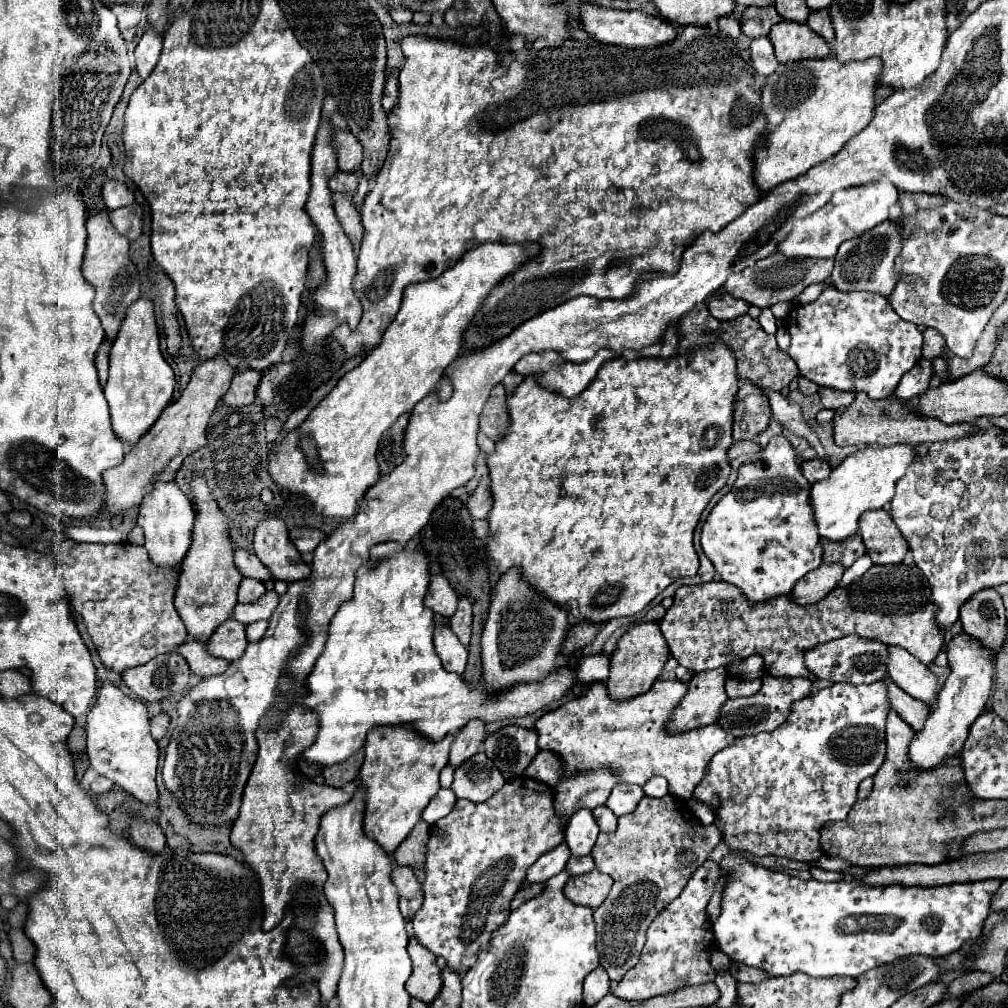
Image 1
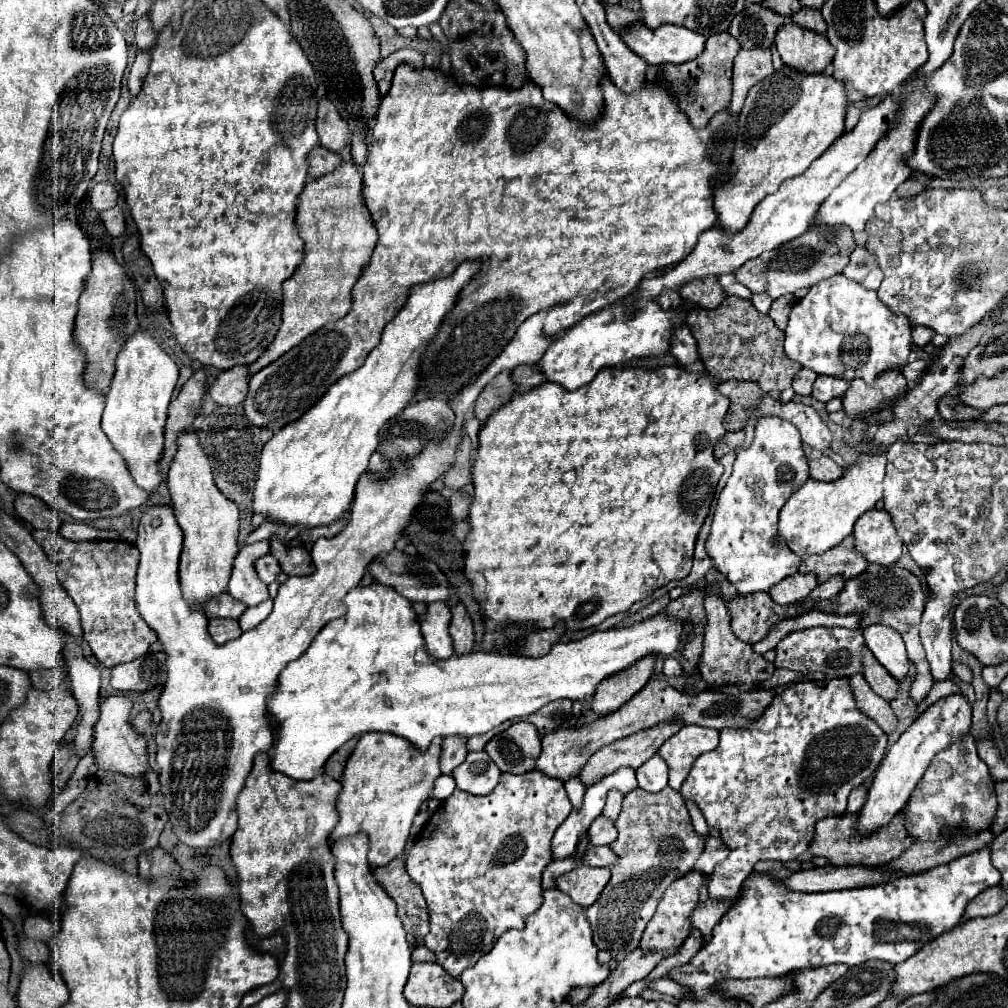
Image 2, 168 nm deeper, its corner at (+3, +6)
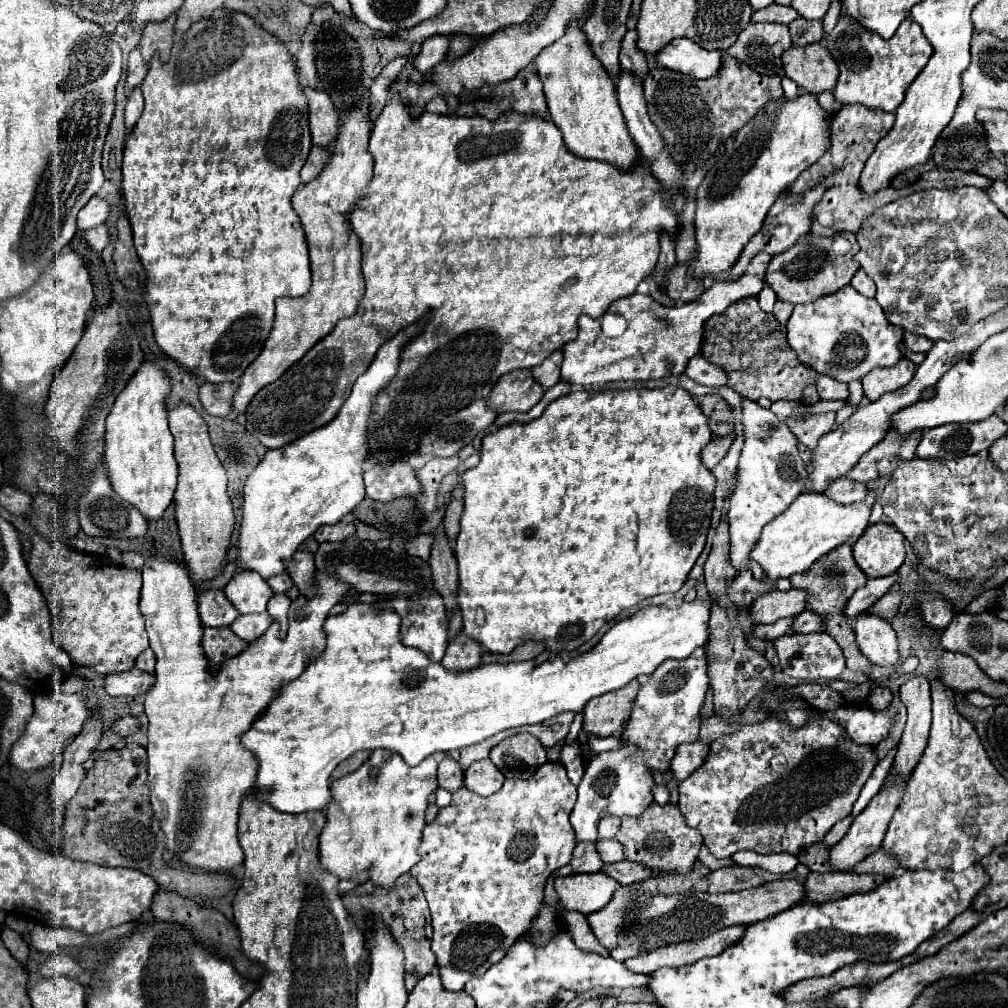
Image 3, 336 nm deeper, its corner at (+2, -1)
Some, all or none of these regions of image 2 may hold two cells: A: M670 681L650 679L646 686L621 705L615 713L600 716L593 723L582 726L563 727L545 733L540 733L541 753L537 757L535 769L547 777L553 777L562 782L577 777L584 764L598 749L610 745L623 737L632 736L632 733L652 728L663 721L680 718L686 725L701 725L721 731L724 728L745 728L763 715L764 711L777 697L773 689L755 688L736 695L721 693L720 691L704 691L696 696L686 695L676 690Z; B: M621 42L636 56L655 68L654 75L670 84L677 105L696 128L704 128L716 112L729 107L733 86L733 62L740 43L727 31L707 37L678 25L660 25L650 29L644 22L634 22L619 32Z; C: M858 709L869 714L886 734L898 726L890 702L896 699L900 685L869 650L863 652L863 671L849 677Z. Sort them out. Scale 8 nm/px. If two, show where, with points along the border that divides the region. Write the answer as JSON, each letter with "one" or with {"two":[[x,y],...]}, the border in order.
{"A":"one","B":{"two":[[706,37],[704,48],[699,55],[686,62],[675,64],[663,63],[655,68]]},"C":{"two":[[862,672],[867,684],[889,702]]}}

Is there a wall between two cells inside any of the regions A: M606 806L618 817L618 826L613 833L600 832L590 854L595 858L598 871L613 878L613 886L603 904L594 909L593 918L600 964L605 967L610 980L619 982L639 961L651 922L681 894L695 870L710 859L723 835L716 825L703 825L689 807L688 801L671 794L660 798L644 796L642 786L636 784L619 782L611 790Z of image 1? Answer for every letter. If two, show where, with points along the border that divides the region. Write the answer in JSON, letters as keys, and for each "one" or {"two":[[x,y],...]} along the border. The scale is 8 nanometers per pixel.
{"A":{"two":[[644,796],[633,810],[618,817]]}}

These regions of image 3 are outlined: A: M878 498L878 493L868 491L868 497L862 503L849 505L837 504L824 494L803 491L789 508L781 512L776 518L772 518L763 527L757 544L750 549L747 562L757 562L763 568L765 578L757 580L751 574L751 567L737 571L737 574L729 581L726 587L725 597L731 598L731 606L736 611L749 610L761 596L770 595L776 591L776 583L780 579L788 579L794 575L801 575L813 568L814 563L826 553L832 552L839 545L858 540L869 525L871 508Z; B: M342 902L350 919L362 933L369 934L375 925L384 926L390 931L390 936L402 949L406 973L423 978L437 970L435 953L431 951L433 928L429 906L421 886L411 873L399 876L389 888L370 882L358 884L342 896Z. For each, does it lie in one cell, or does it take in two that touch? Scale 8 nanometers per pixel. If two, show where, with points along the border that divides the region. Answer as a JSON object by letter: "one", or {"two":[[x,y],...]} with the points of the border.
{"A":"one","B":"one"}

